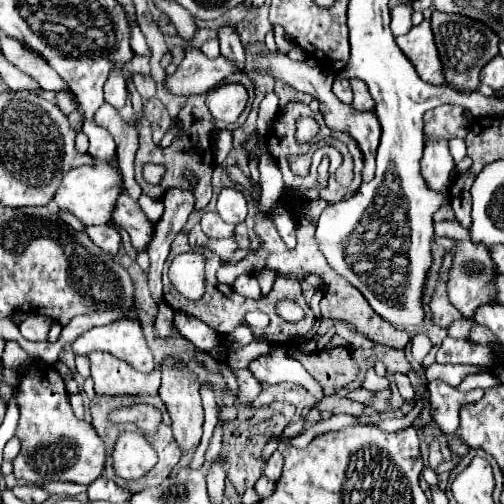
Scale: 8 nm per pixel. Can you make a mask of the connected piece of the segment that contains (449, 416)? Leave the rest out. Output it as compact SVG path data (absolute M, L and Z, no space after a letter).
M432 382L432 384L428 384L428 388L430 388L430 404L432 404L430 414L445 433L450 451L457 456L466 455L470 448L455 437L460 423L460 408L464 404L476 403L481 400L484 396L484 390L474 389L464 394L453 390L454 387L448 386L444 382Z

